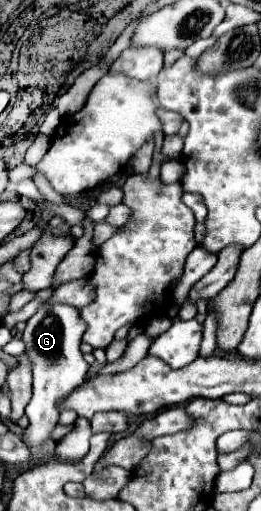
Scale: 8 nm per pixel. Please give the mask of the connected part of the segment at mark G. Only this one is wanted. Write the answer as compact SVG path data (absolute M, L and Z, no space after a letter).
M44 301L38 311L26 321L26 329L22 333L22 339L26 343L26 353L32 361L32 375L34 375L34 391L32 399L26 405L26 417L30 419L30 425L26 427L22 439L28 447L40 447L46 439L50 439L52 429L58 423L58 399L62 395L68 395L78 383L86 379L88 363L82 357L80 343L82 335L86 331L86 323L76 307L66 303L50 303Z

